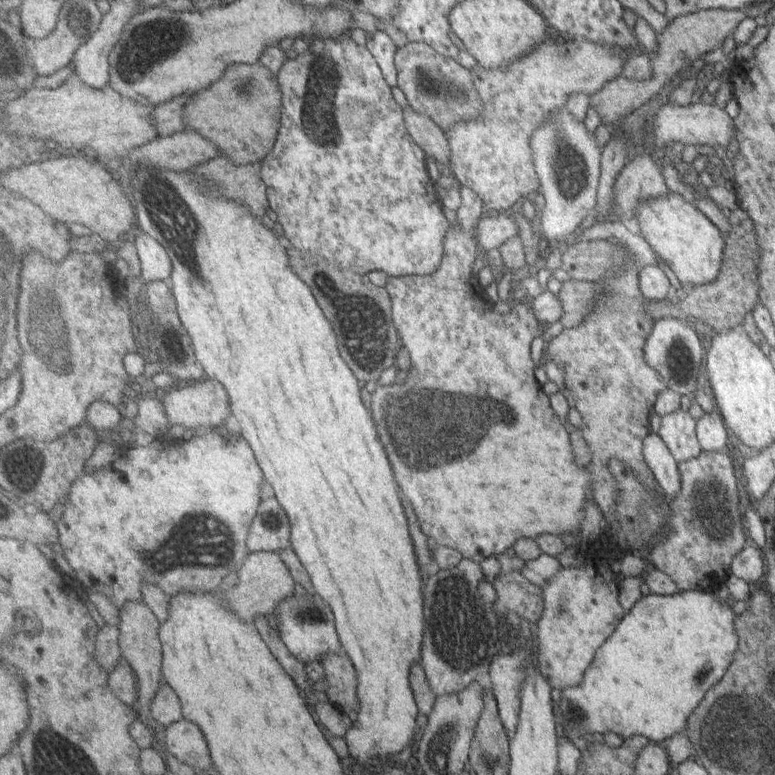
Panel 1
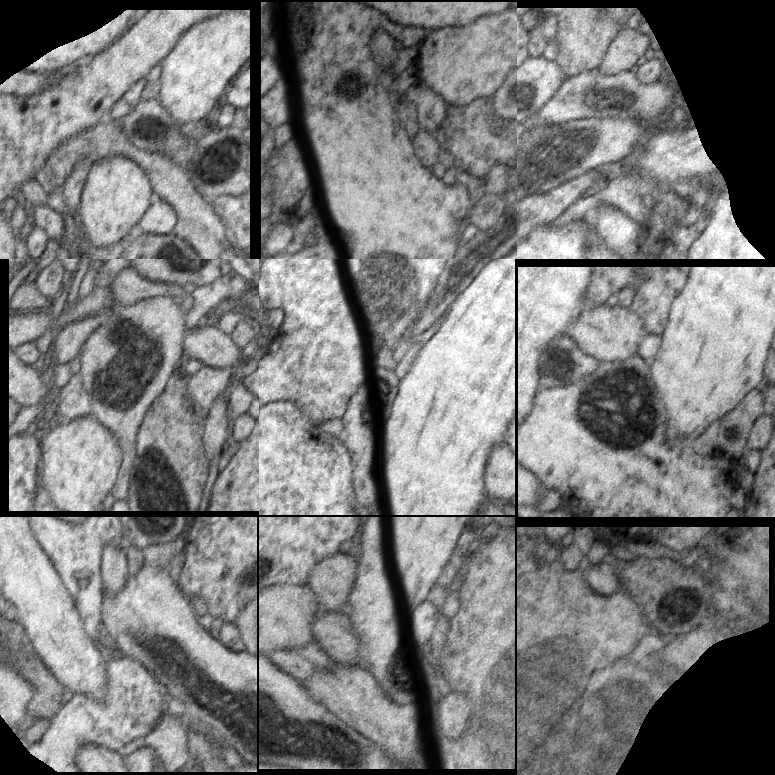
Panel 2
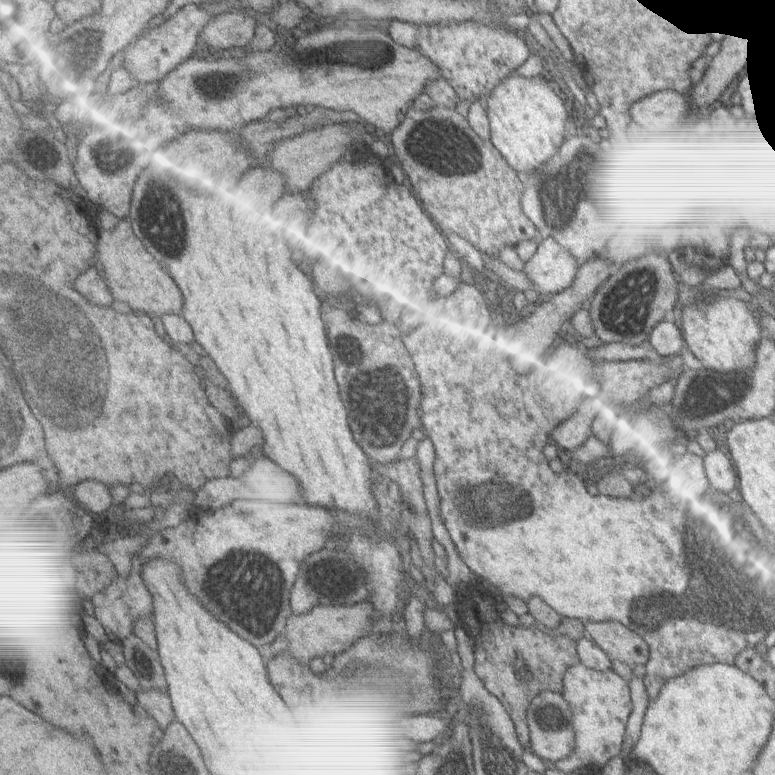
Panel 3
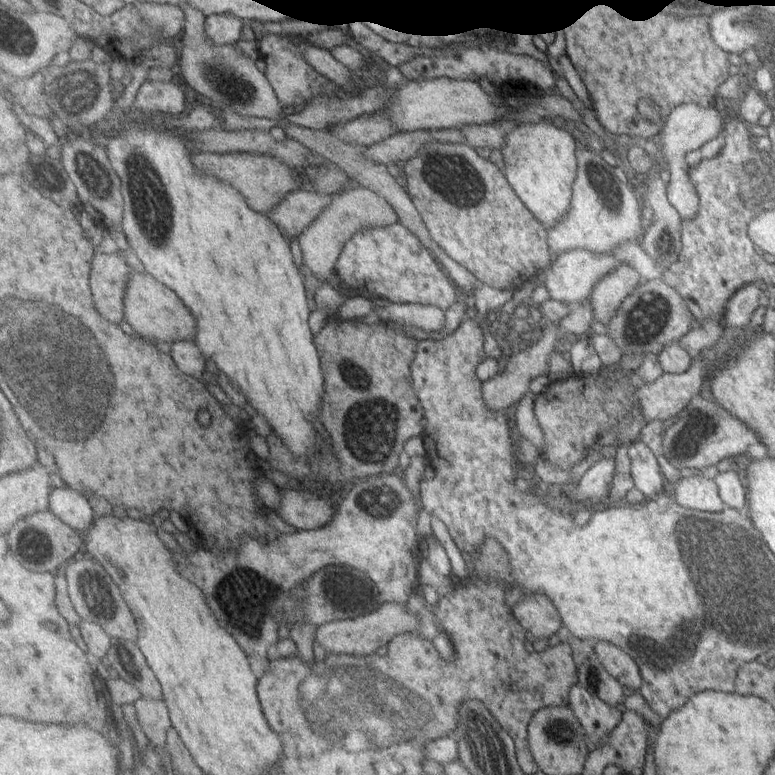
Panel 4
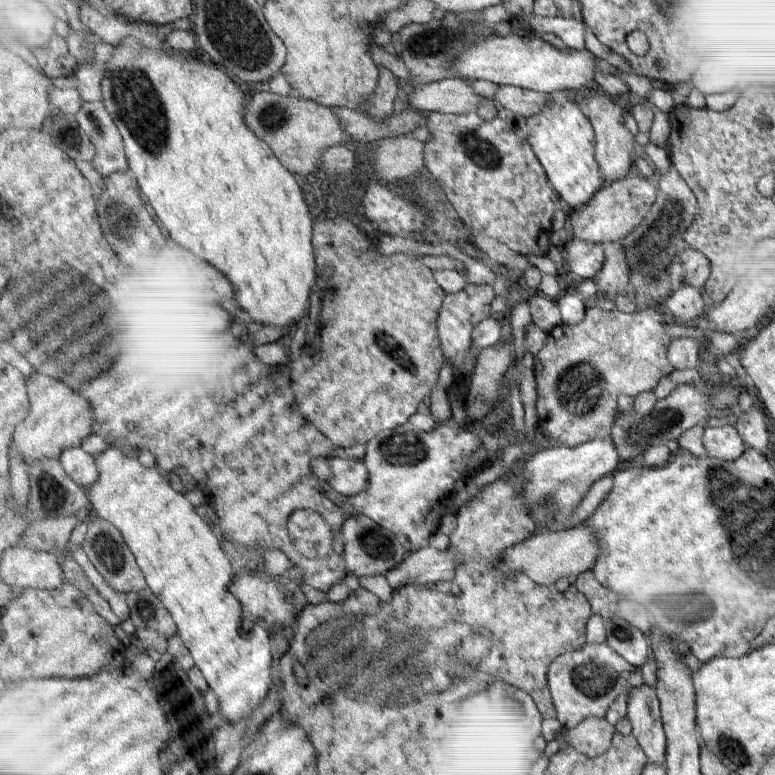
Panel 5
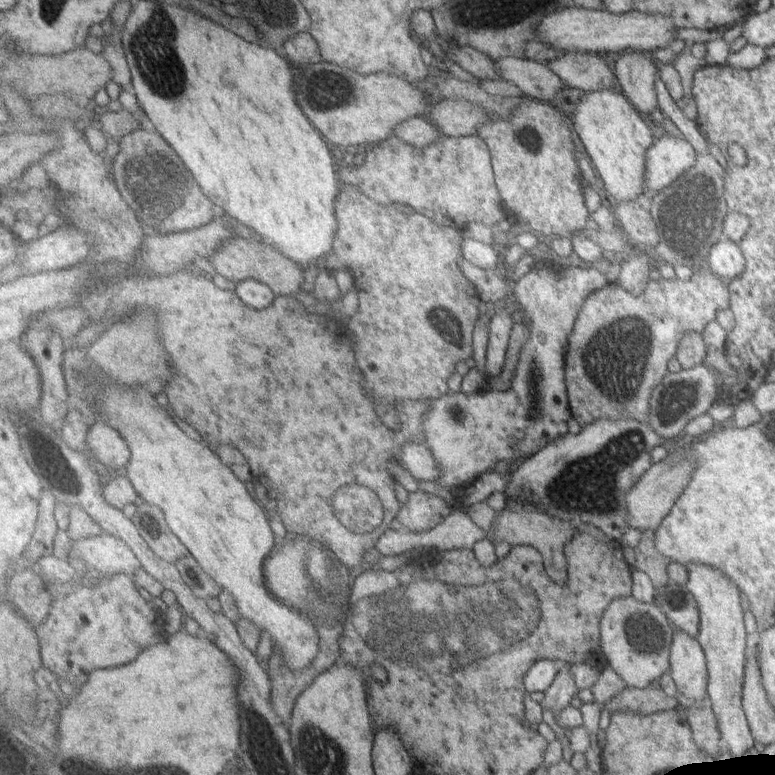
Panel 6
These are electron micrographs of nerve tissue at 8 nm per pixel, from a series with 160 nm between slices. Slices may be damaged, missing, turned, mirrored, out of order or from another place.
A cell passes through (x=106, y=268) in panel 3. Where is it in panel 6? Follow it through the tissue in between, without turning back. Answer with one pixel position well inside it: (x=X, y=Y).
(x=241, y=260)

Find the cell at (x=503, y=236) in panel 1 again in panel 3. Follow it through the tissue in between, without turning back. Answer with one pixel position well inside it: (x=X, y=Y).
(x=553, y=268)

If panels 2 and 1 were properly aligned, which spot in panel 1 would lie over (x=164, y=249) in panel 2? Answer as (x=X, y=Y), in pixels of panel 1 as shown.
(x=632, y=266)

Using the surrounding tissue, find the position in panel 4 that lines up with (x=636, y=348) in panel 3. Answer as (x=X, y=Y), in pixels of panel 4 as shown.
(x=641, y=375)

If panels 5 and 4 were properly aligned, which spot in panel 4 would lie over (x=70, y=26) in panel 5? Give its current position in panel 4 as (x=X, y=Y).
(x=63, y=68)

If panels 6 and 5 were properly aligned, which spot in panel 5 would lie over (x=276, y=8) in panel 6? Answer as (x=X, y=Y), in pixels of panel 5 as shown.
(x=250, y=32)

